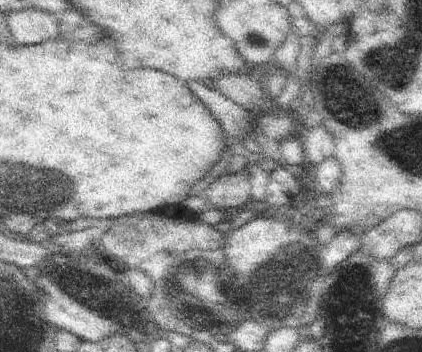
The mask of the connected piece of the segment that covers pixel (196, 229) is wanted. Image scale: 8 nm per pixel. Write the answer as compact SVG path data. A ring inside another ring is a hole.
M166 206L160 212L146 212L144 218L134 218L134 216L120 216L116 218L108 230L98 238L98 248L108 256L114 264L118 264L122 270L142 270L150 276L154 284L154 296L148 302L148 310L152 314L152 320L160 332L174 332L174 334L186 334L190 328L186 328L178 318L172 316L170 312L170 300L166 298L166 292L162 288L164 278L172 262L186 254L188 250L218 250L224 248L228 236L220 234L216 226L208 226L206 222L200 220L198 214L186 210L184 206Z

